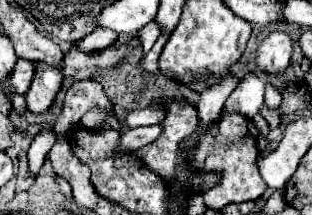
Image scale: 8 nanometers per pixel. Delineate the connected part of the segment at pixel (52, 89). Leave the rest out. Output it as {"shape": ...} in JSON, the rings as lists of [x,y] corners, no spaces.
{"shape":[[[39,62],[31,90],[25,94],[29,110],[33,114],[49,112],[49,108],[53,106],[55,96],[61,90],[61,86],[63,86],[61,70],[55,66],[47,66],[45,62]]]}

